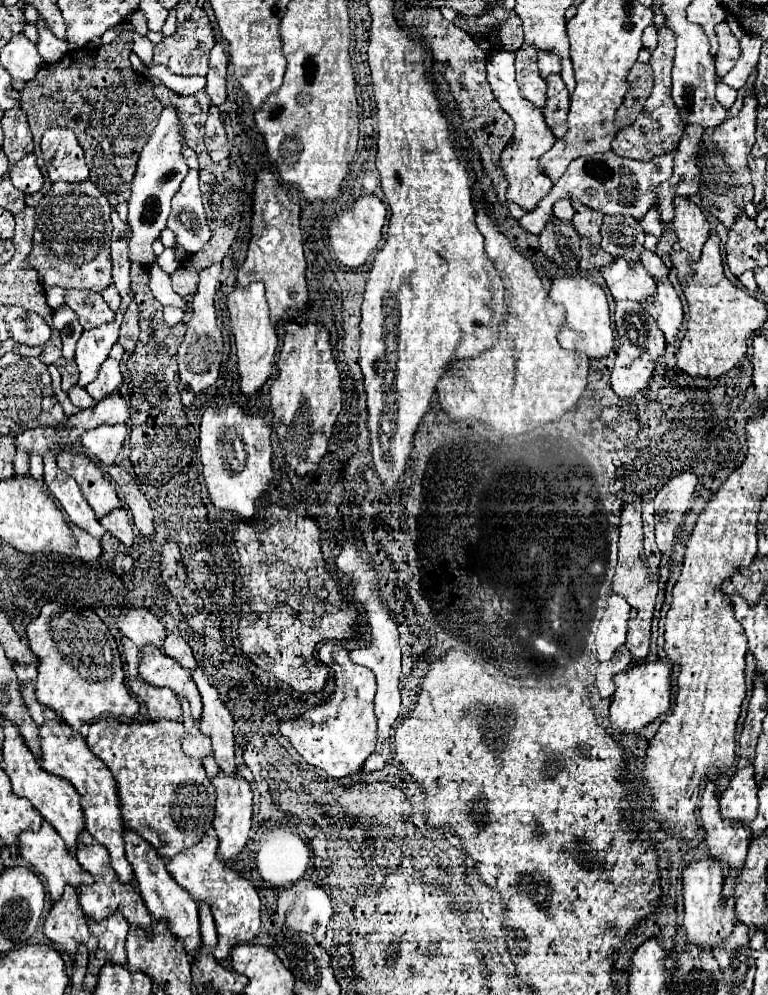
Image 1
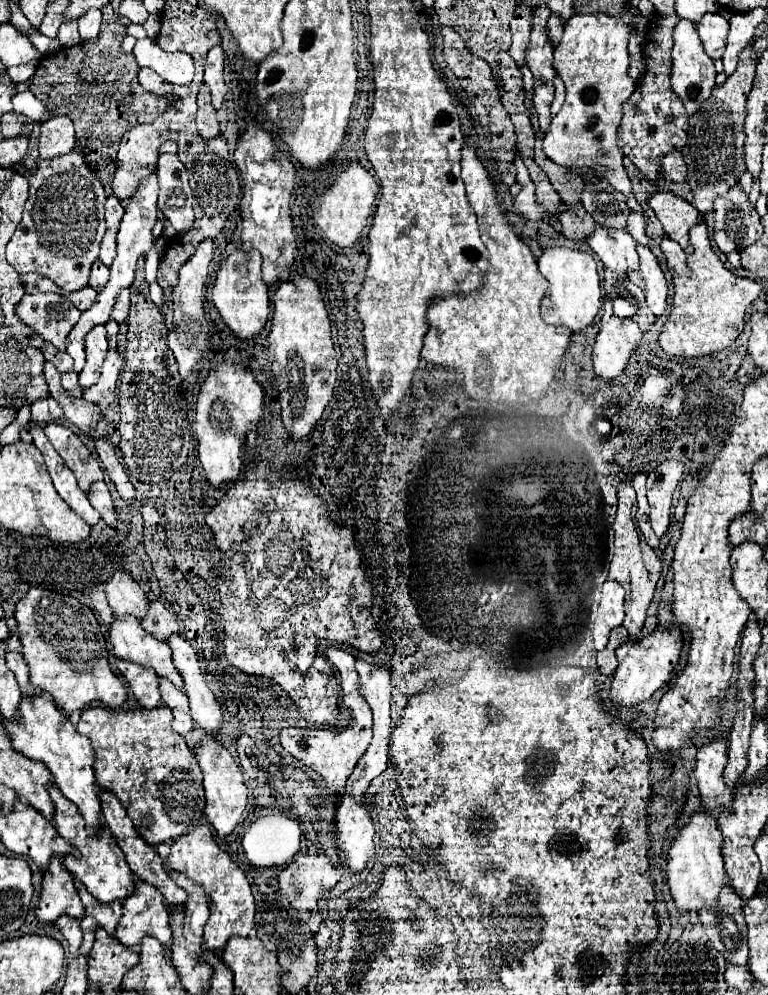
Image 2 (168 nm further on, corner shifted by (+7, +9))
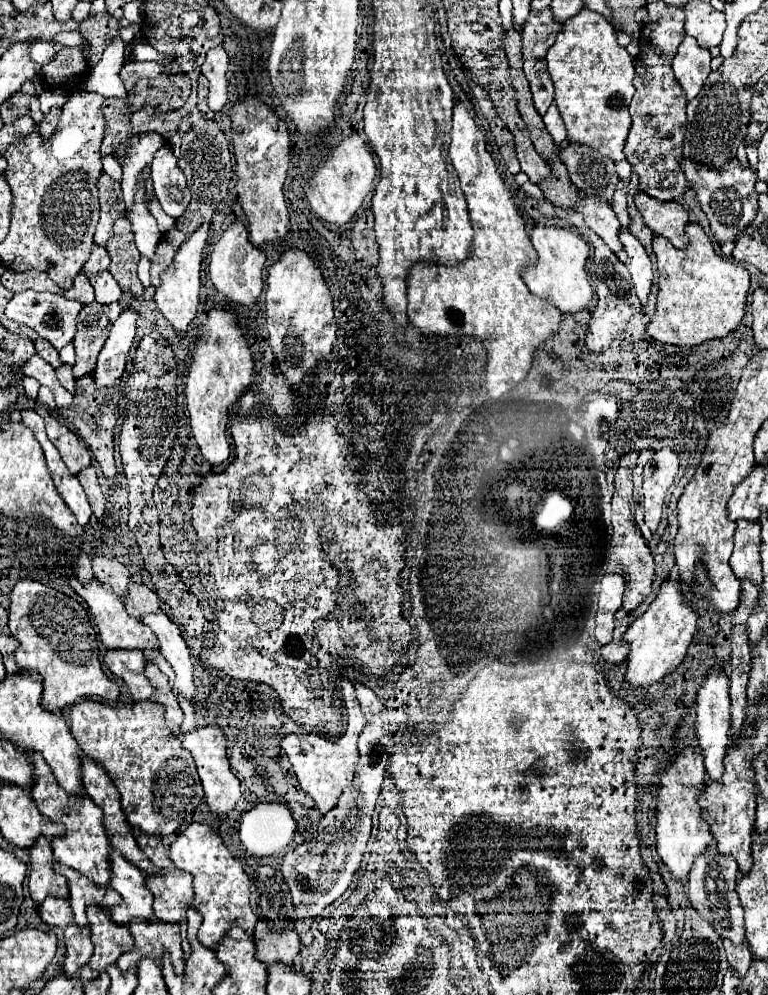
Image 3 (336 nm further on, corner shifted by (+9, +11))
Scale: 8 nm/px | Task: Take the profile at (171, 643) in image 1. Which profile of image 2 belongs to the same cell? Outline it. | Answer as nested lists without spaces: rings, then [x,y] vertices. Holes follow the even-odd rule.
[[[157,599],[155,601],[149,601],[149,607],[147,607],[147,615],[141,619],[141,627],[151,633],[153,637],[157,637],[159,641],[165,641],[167,635],[179,631],[179,625],[177,625],[177,617],[165,609],[163,603],[159,603]]]

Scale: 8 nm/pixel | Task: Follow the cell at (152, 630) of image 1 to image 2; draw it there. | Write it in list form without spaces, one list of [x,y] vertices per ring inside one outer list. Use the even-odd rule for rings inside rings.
[[[117,571],[111,575],[105,583],[107,601],[113,609],[113,613],[119,615],[133,615],[137,619],[143,619],[143,613],[147,613],[147,597],[143,589],[125,573]]]

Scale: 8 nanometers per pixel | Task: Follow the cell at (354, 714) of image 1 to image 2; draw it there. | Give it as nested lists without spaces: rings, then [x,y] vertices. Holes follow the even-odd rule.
[[[325,647],[325,657],[337,667],[341,675],[341,687],[343,687],[343,705],[353,711],[353,725],[345,729],[283,729],[279,739],[283,749],[293,755],[299,763],[319,773],[325,781],[325,787],[329,789],[327,795],[341,799],[345,795],[345,783],[355,769],[359,757],[365,753],[369,741],[371,741],[371,709],[365,703],[365,699],[357,691],[359,675],[355,671],[355,657],[349,651],[337,649],[337,647]],[[297,737],[297,739],[293,739]],[[311,737],[311,741],[309,741]],[[339,745],[339,747],[337,747]]]

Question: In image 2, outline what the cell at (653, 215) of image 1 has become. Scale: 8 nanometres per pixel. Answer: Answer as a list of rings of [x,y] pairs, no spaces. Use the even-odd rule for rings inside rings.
[[[603,13],[595,15],[573,15],[565,23],[563,37],[559,45],[555,47],[553,57],[553,69],[563,79],[567,97],[561,107],[561,111],[553,117],[551,127],[543,139],[543,151],[563,167],[591,167],[603,173],[617,191],[621,191],[625,197],[631,195],[631,181],[627,177],[625,165],[623,165],[623,153],[617,147],[617,127],[623,117],[623,103],[631,93],[635,91],[635,81],[629,77],[629,51],[627,51],[627,39],[631,29],[625,23],[619,23],[615,17],[607,17]]]

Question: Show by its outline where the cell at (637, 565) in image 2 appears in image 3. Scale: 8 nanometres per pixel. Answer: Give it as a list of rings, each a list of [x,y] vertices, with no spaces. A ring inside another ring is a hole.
[[[636,450],[626,453],[619,462],[615,475],[615,493],[613,493],[613,517],[611,517],[611,525],[613,525],[613,535],[611,535],[611,543],[609,543],[609,551],[607,551],[607,573],[619,573],[625,577],[627,581],[627,589],[623,595],[623,609],[627,613],[635,611],[645,597],[651,593],[653,587],[653,577],[655,577],[655,563],[653,563],[653,555],[635,523],[635,515],[633,515],[634,497],[632,471],[635,468],[639,452]]]

